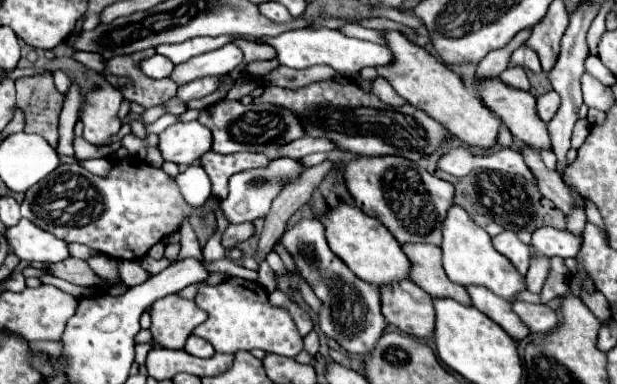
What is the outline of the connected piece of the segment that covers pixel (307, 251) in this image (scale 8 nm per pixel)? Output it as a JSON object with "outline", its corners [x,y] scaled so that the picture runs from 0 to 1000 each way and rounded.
{"outline":[[[491,570],[455,617],[455,638],[472,659],[491,727],[504,742],[511,768],[524,784],[517,820],[520,862],[543,883],[559,914],[601,919],[611,883],[621,872],[624,826],[618,815],[614,758],[592,732],[582,732],[562,690],[533,648],[527,622],[527,591],[517,570]]]}

